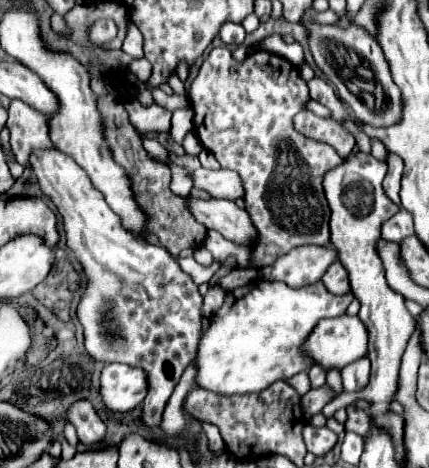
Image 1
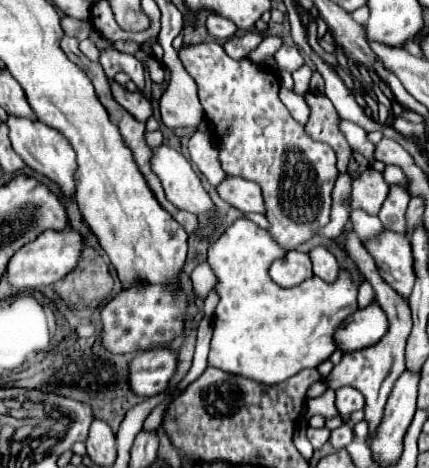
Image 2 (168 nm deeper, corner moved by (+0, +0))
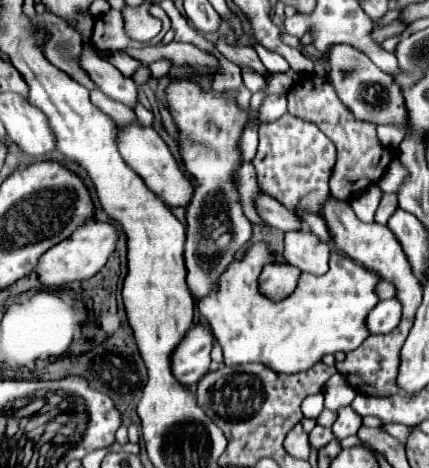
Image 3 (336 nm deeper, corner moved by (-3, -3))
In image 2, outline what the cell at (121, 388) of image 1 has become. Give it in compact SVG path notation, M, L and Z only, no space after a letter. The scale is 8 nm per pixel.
M159 347L141 351L129 363L129 383L135 395L153 397L167 389L177 371L177 349Z

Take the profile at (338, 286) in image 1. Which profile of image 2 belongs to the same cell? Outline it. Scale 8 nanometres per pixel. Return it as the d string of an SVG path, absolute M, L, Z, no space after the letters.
M313 247L309 251L311 263L313 263L313 273L325 281L335 281L339 275L339 265L335 261L335 255L327 251L325 247Z

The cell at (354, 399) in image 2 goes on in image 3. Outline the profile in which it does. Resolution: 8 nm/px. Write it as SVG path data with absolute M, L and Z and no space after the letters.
M342 406L338 408L338 420L332 426L332 432L336 438L346 438L358 432L358 428L362 426L362 418L358 416L358 412L354 412L352 406Z

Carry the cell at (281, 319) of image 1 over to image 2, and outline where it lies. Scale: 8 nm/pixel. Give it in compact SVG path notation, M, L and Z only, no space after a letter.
M239 219L235 221L213 245L209 245L209 267L213 269L217 283L213 291L219 295L219 303L213 315L213 339L209 349L209 365L223 369L233 375L241 375L265 385L281 383L295 373L299 373L305 367L317 367L329 355L337 349L335 343L335 331L345 321L347 315L351 315L357 305L357 291L359 281L351 279L351 273L347 269L341 269L339 279L335 283L327 283L319 277L305 279L303 283L283 289L269 277L269 265L275 260L283 258L285 251L271 239L271 235L263 229L259 229L253 221Z

